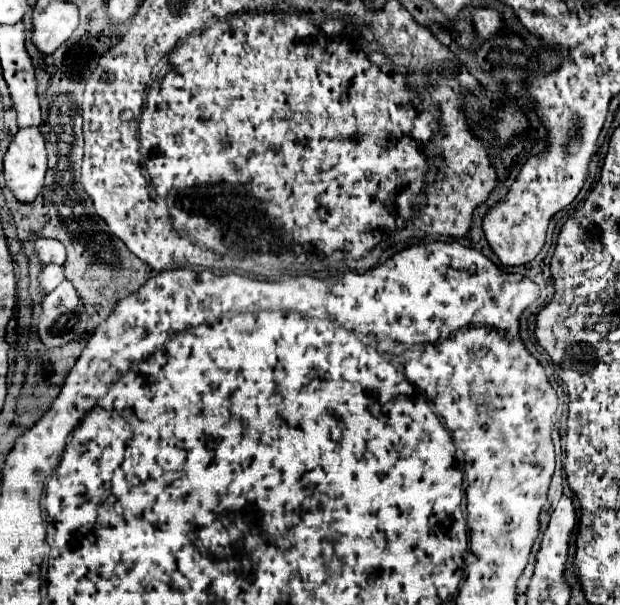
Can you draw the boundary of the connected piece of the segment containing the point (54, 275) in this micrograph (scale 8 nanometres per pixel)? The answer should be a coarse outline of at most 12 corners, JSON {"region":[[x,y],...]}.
{"region":[[48,263],[40,273],[46,293],[64,281],[64,265]]}

